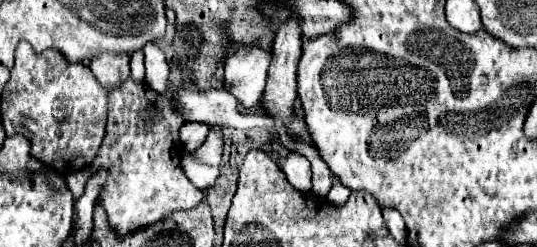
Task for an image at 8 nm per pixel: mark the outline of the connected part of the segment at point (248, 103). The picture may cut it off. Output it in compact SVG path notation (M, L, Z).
M257 47L229 49L225 61L225 89L239 97L241 105L253 109L265 89L271 53Z

